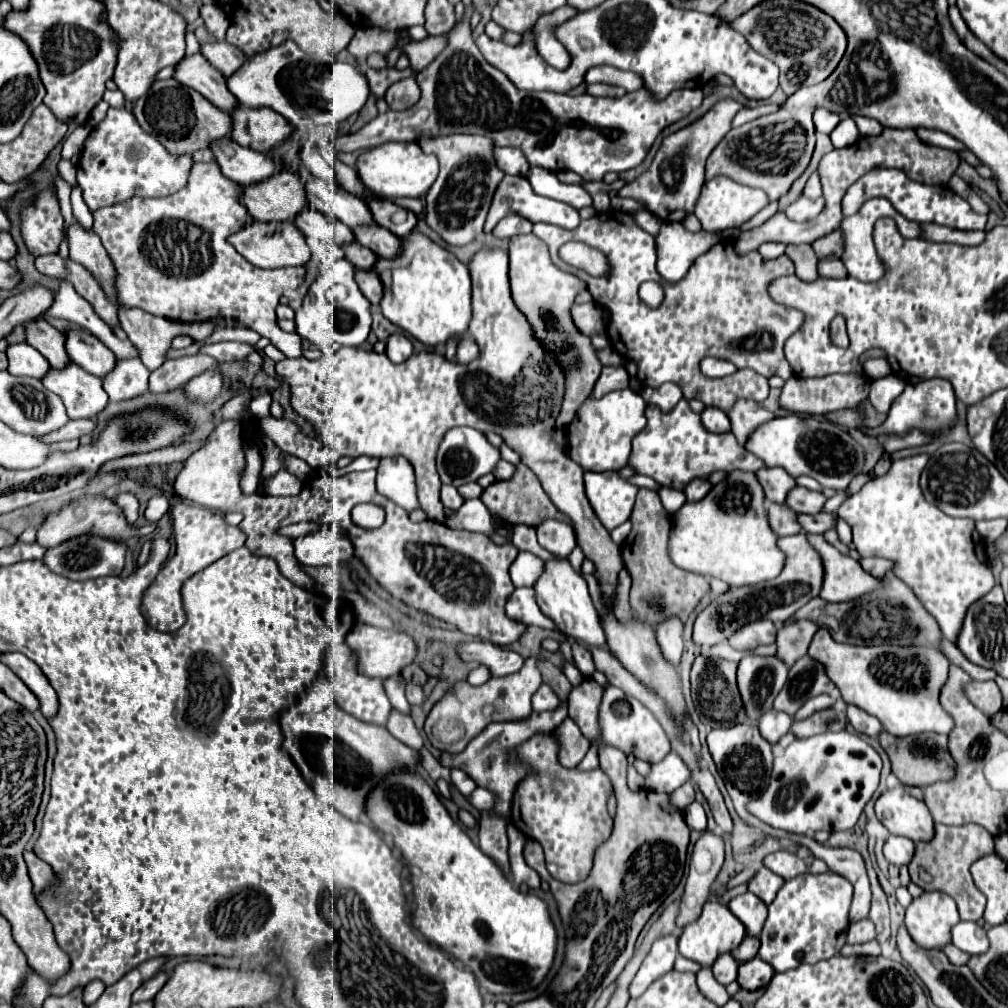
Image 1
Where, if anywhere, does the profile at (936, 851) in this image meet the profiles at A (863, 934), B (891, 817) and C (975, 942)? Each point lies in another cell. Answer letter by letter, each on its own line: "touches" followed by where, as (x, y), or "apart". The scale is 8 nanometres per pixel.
A: apart
B: touches (931, 837)
C: touches (969, 920)

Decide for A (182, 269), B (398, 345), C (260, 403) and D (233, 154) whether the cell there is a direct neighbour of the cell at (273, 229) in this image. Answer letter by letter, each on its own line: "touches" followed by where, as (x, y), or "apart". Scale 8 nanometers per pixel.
A: touches (247, 259)
B: apart
C: apart
D: apart

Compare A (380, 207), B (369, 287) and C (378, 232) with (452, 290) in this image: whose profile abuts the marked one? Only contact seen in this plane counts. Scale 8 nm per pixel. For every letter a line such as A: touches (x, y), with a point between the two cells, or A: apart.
A: touches (408, 234)
B: touches (382, 285)
C: touches (393, 258)

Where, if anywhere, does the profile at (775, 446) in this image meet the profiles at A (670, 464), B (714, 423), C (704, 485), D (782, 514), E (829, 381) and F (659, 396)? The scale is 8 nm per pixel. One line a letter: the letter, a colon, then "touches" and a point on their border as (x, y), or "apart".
A: touches (756, 455)
B: apart
C: apart
D: apart
E: touches (804, 415)
F: apart

